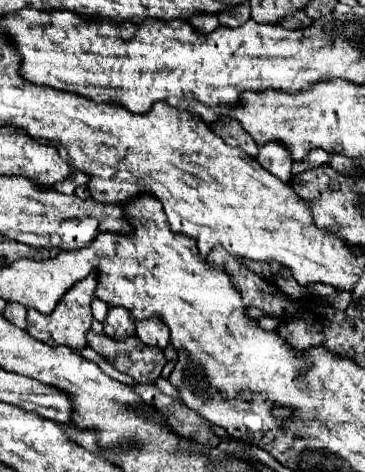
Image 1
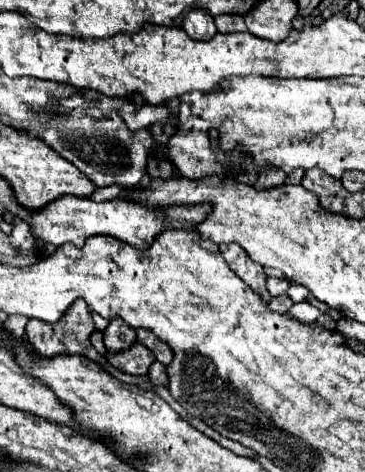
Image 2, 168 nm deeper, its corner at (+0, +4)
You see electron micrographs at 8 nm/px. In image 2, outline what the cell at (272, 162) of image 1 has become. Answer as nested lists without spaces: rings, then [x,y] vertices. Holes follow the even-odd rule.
[[[268,169],[266,175],[260,173],[258,175],[258,181],[256,181],[256,189],[268,189],[268,187],[276,187],[276,185],[282,185],[286,179],[286,173],[280,171],[280,169]]]

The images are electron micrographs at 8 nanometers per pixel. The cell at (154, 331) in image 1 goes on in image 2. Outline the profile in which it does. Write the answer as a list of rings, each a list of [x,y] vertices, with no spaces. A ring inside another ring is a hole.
[[[154,339],[154,343],[150,343],[150,351],[152,351],[152,353],[156,355],[156,359],[158,359],[160,363],[164,363],[164,365],[168,365],[168,359],[172,359],[170,347],[168,347],[166,343],[158,341],[158,339]]]

